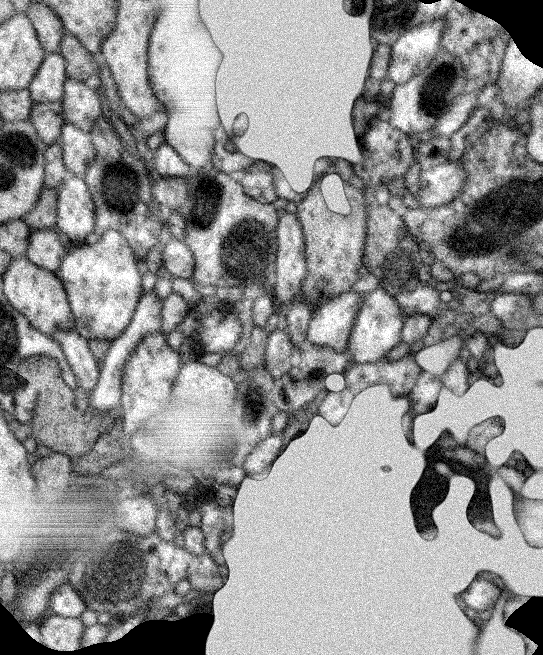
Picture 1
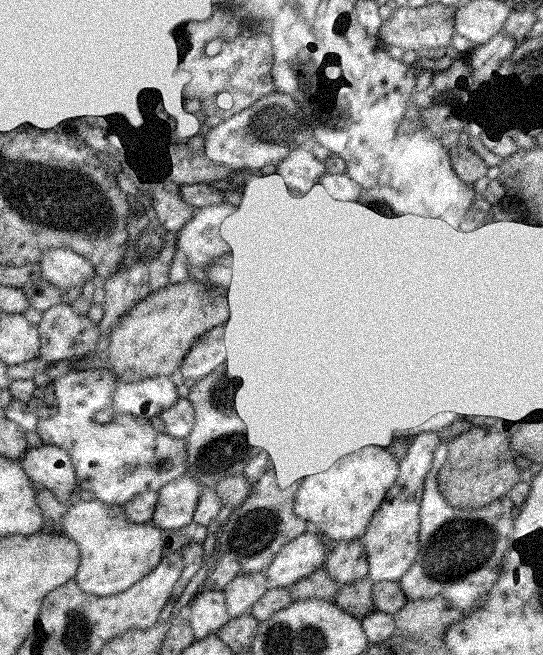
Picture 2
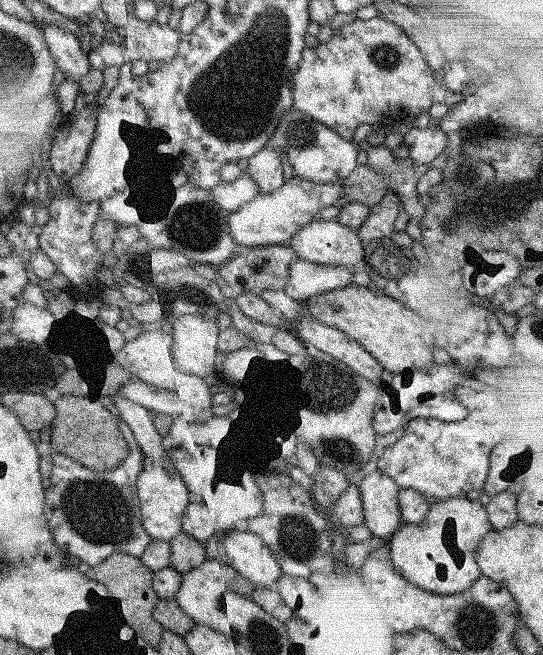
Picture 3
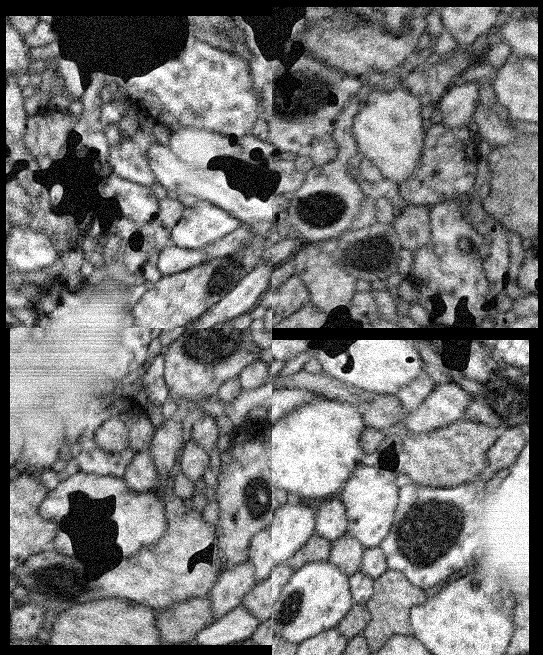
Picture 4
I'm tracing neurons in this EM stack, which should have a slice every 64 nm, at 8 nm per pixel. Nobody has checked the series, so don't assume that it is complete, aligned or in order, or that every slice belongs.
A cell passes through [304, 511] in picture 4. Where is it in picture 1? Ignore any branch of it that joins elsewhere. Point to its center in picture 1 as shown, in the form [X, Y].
[75, 217]

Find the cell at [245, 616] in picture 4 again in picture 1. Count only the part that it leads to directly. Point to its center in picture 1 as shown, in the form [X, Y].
[46, 85]

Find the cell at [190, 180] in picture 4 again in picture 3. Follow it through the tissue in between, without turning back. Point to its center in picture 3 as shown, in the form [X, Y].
[269, 220]

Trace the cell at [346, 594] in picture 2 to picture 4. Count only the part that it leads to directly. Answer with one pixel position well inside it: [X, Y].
[346, 553]

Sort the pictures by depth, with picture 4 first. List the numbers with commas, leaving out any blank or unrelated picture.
4, 3, 1, 2

